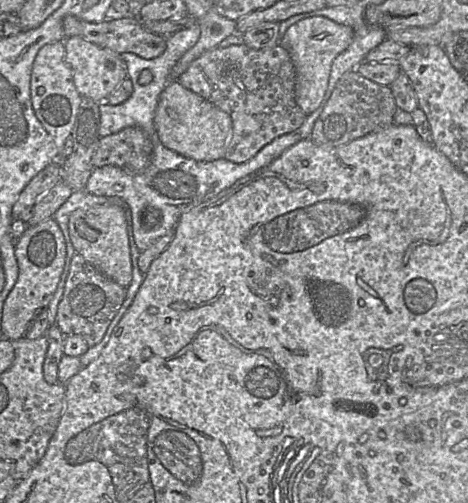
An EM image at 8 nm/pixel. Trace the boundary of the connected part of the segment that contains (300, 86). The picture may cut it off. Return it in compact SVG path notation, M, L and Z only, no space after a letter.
M321 16L297 21L280 38L279 44L289 53L296 72L295 101L306 115L320 106L328 87L332 62L350 46L353 38L351 27Z

